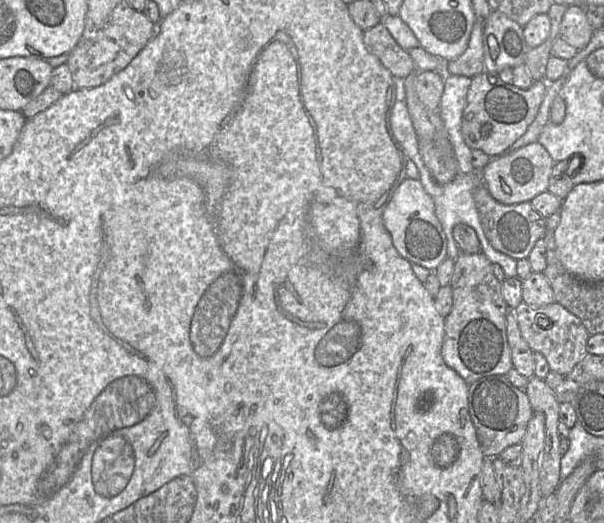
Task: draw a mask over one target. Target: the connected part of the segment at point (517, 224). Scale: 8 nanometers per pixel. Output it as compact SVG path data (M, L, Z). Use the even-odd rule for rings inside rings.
M485 184L474 189L473 199L484 234L493 248L516 260L527 259L536 241L543 238L546 232L545 219L536 212L531 203L501 204L491 196Z

